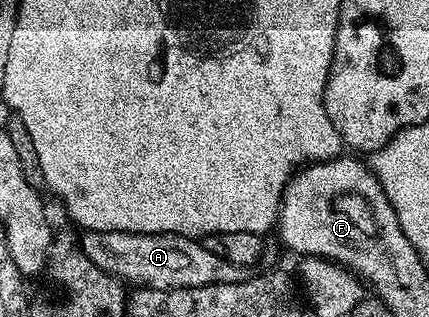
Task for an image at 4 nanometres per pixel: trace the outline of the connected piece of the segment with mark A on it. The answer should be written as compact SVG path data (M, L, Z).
M85 230L80 237L80 248L94 265L106 273L112 274L119 280L132 285L154 290L180 290L219 285L220 283L234 283L245 280L246 271L243 266L237 266L213 255L205 248L201 240L193 237L176 235L175 233L136 233L136 232L96 232Z

